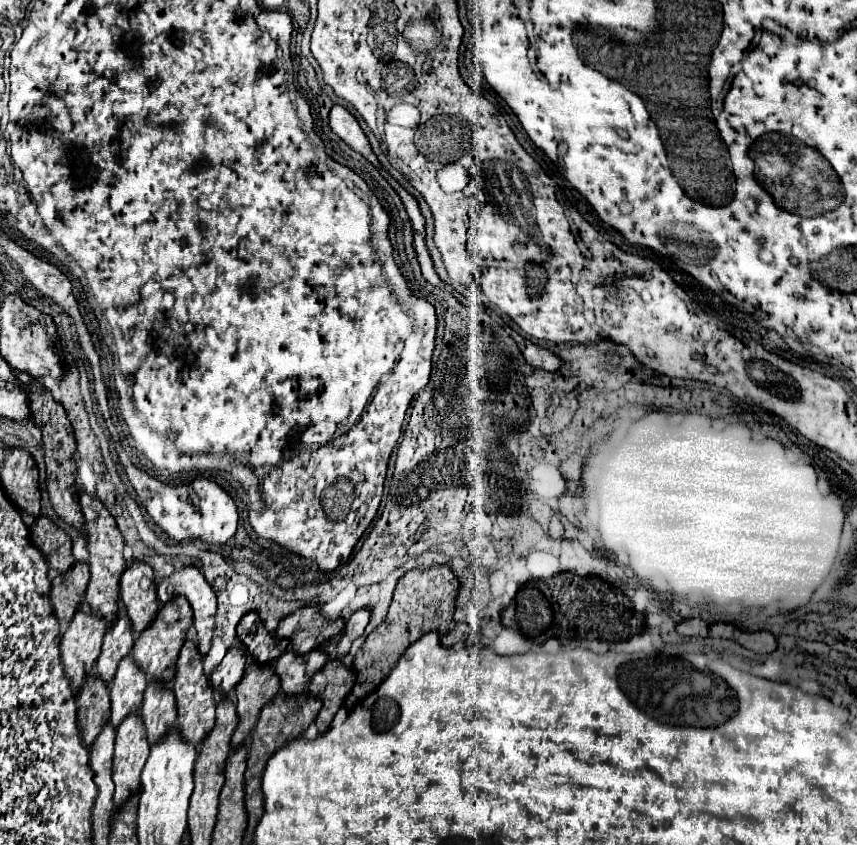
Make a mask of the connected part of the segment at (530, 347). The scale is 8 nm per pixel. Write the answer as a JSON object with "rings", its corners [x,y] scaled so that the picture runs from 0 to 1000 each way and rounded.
{"rings":[[[614,406],[614,408],[609,411],[609,420],[614,422],[614,427],[616,427],[621,434],[635,437],[635,439],[651,439],[651,437],[658,432],[658,427],[656,427],[649,418],[639,415],[639,413],[635,413],[635,411],[628,411],[628,408],[623,408],[623,406]]]}

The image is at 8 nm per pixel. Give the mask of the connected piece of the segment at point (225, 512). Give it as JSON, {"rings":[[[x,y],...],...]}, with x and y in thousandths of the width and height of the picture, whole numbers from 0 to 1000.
{"rings":[[[142,546],[142,550],[166,598],[180,614],[180,619],[205,643],[212,643],[219,638],[233,638],[238,643],[261,645],[268,636],[273,636],[275,619],[278,619],[278,602],[273,591],[252,572],[243,567],[231,567],[222,574],[191,574],[180,564],[175,564],[173,560],[166,560],[159,553],[159,548]]]}

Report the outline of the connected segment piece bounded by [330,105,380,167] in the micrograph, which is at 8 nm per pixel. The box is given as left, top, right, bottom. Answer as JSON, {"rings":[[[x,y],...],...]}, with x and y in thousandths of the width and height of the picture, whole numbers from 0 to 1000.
{"rings":[[[390,124],[387,131],[385,131],[385,153],[413,179],[418,179],[420,183],[425,183],[436,198],[443,195],[439,183],[434,181],[432,176],[432,169],[427,164],[427,160],[422,157],[415,138],[404,129],[404,127],[397,127],[397,124]]]}

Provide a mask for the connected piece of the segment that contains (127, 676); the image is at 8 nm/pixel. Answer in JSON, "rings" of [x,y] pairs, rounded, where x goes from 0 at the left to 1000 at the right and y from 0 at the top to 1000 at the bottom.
{"rings":[[[154,778],[142,780],[135,801],[128,808],[128,830],[131,830],[128,856],[135,863],[152,844],[163,844],[170,811],[173,804],[163,794],[163,789],[159,789],[159,782]]]}

